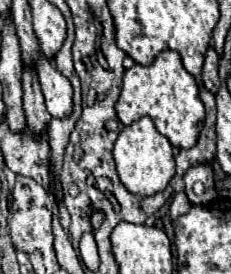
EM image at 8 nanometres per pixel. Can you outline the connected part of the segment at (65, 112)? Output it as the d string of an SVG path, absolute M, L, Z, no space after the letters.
M39 60L39 82L45 96L47 110L53 118L67 118L73 112L73 86L71 82L47 60Z

